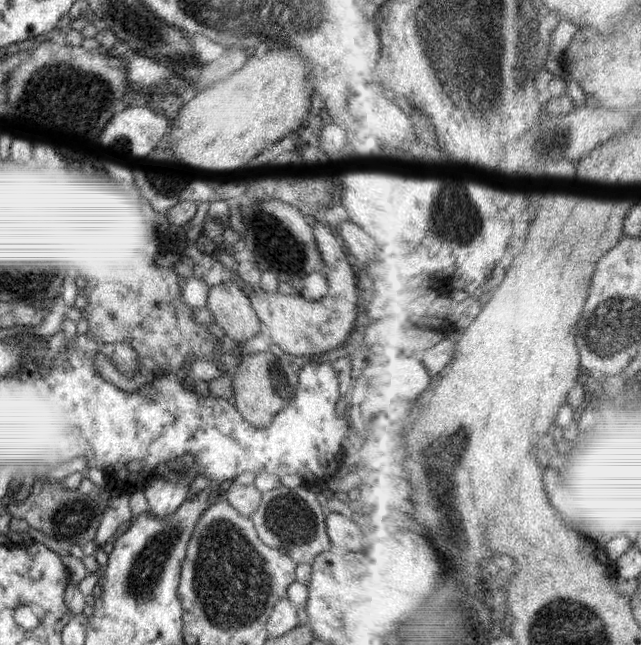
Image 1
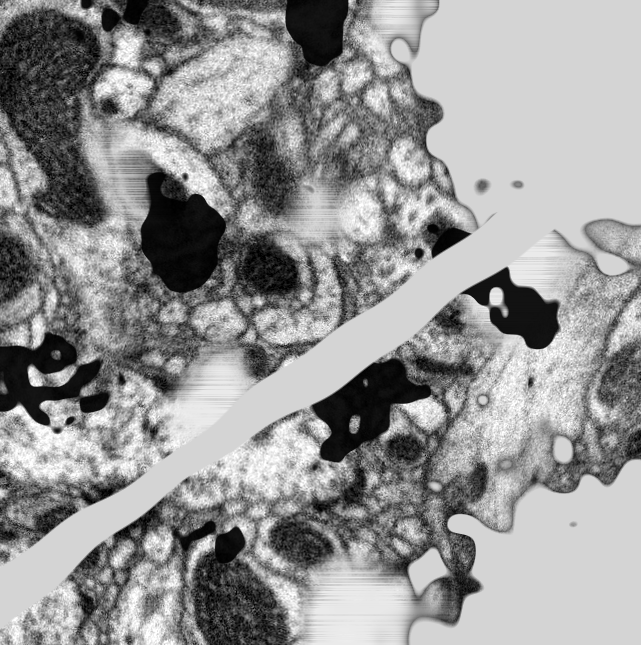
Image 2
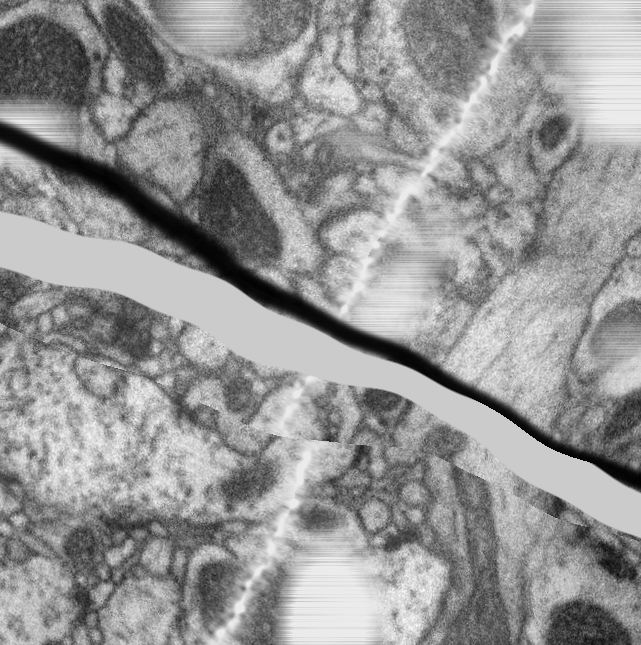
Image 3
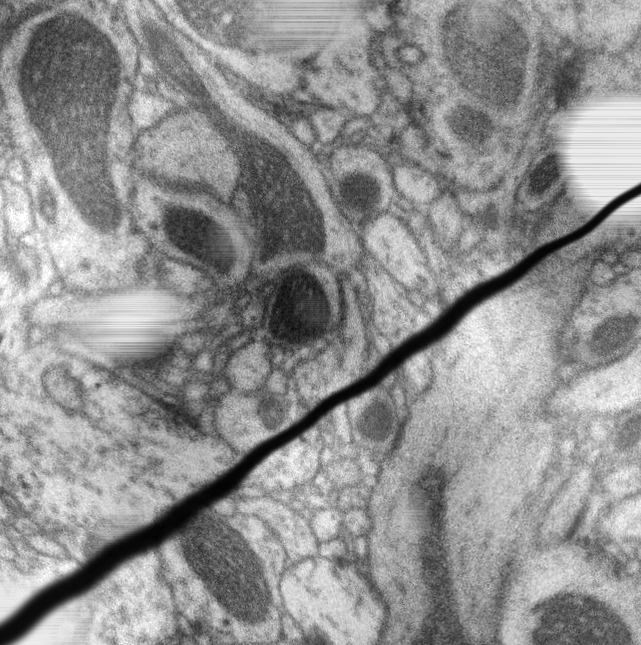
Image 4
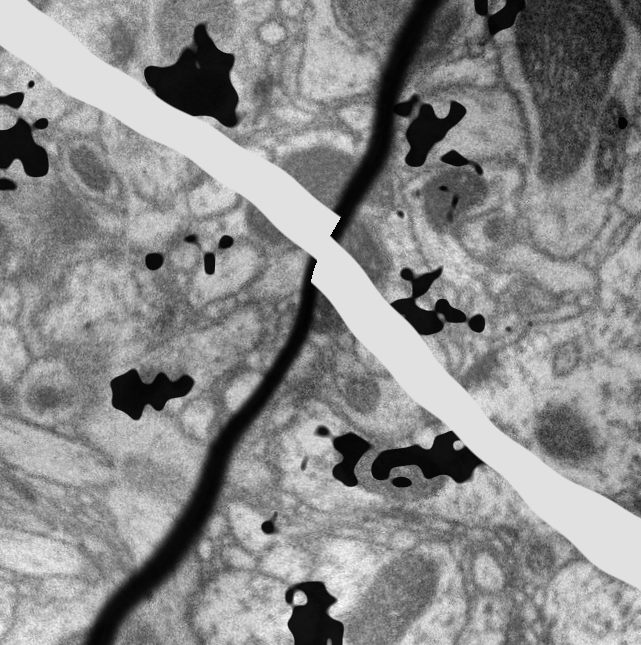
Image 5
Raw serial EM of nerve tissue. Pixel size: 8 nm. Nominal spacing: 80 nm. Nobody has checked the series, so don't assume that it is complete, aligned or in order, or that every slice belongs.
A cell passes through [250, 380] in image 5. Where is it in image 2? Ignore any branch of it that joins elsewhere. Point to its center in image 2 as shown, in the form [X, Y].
[423, 410]

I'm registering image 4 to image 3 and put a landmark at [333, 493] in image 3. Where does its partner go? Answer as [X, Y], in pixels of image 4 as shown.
[297, 495]

